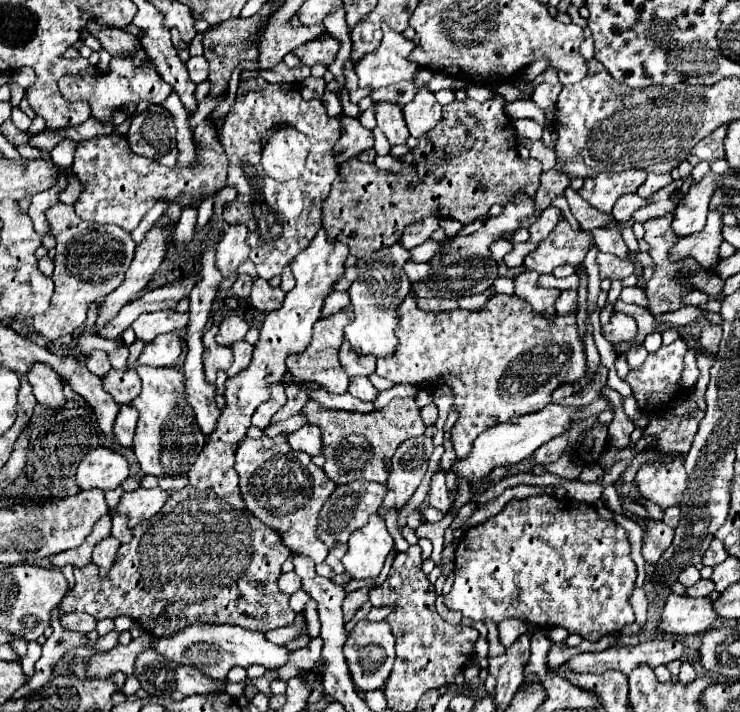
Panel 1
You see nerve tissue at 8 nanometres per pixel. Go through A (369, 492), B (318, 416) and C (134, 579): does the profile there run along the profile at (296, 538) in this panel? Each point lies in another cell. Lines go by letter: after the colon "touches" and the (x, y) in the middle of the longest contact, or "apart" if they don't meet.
A: touches (318, 520)
B: touches (329, 477)
C: touches (247, 507)

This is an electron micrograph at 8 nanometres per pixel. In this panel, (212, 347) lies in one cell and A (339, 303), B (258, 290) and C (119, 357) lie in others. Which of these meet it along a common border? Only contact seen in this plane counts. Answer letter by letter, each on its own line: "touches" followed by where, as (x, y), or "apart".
A: apart
B: apart
C: apart

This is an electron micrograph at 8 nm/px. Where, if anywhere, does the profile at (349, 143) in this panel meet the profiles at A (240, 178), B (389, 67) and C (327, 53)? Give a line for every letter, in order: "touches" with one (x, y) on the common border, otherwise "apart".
A: touches (334, 151)
B: apart
C: apart

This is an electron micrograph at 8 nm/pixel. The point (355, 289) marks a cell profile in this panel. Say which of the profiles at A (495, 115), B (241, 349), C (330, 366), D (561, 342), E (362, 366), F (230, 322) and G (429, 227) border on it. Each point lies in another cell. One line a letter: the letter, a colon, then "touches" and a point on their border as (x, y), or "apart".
A: touches (379, 249)
B: apart
C: touches (347, 325)
D: touches (395, 328)
E: touches (358, 351)
F: apart
G: touches (404, 247)

